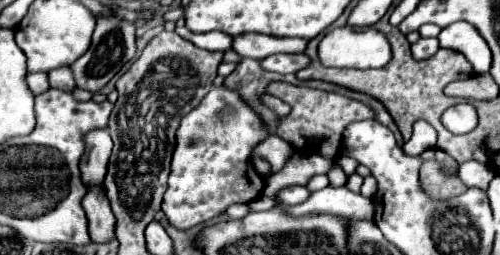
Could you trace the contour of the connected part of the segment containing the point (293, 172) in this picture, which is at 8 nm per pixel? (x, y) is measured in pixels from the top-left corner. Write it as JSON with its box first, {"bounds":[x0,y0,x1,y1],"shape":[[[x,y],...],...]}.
{"bounds":[267,154,331,196],"shape":[[[295,154],[281,172],[273,174],[267,178],[267,186],[269,186],[269,196],[273,196],[277,190],[291,186],[291,184],[305,184],[311,176],[316,174],[326,174],[331,168],[331,162],[327,162],[321,156],[303,156],[303,154]]]}

